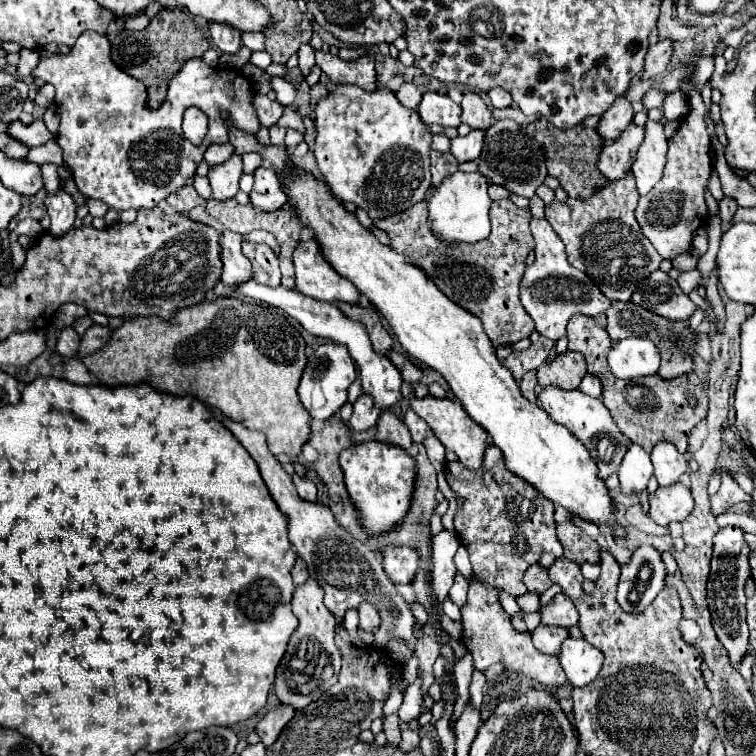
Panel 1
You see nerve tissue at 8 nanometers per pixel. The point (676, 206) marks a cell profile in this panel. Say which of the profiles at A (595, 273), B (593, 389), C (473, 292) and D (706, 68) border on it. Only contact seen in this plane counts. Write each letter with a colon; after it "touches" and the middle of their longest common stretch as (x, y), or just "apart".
A: touches (643, 233)
B: apart
C: apart
D: touches (694, 84)

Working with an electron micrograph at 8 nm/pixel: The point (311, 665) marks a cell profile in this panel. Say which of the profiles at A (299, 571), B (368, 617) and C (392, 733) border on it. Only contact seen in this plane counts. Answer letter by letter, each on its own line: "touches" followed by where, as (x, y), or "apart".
A: touches (302, 583)
B: apart
C: apart

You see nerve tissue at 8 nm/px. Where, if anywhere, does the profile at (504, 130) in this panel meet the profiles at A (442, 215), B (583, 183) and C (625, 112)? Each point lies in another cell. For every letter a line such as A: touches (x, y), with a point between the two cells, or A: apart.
A: touches (485, 175)
B: touches (540, 146)
C: apart

